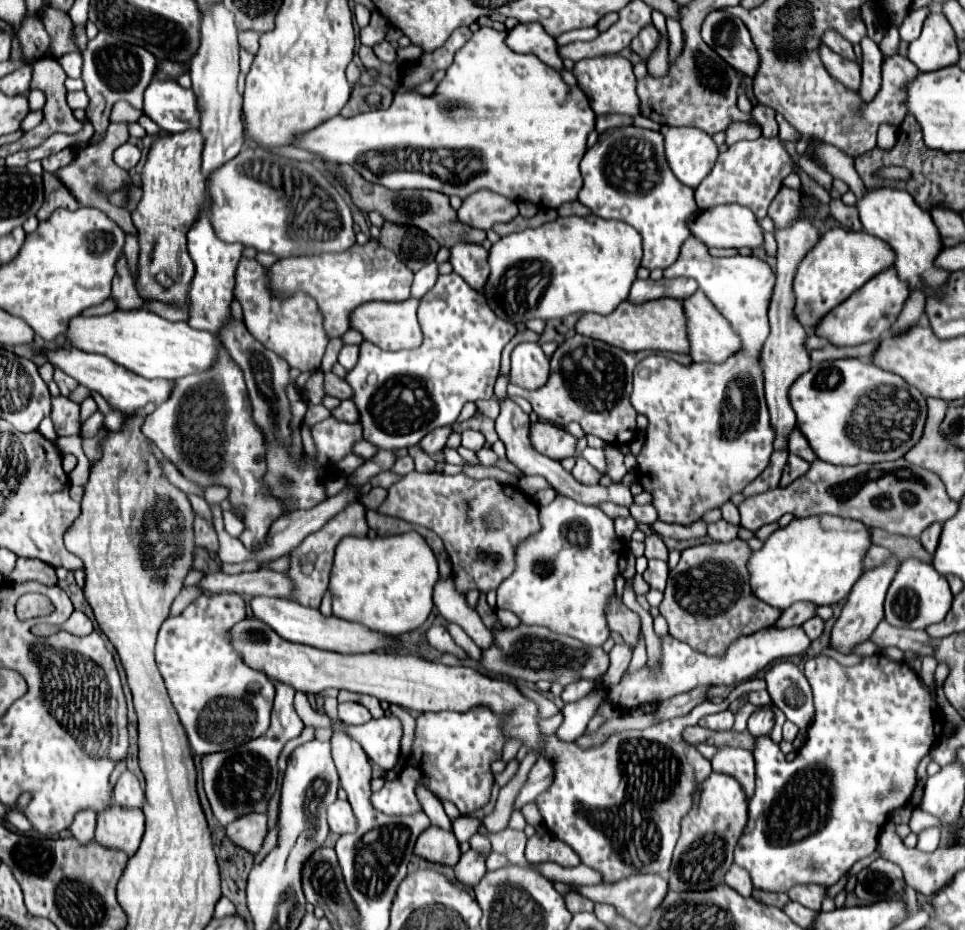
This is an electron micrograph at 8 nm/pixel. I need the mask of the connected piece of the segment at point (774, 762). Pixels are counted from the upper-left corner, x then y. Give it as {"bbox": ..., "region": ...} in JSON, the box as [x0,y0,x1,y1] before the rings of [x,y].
{"bbox":[734,656,944,892],"region":[[[817,656],[809,659],[804,664],[804,676],[808,678],[810,686],[812,686],[812,694],[814,694],[814,720],[808,728],[808,736],[804,746],[798,750],[796,758],[792,762],[785,759],[785,755],[781,751],[778,744],[774,743],[771,738],[758,738],[756,740],[756,750],[754,750],[754,758],[756,758],[756,792],[750,800],[750,808],[748,808],[748,824],[738,840],[736,852],[734,852],[734,862],[742,868],[746,868],[752,876],[754,888],[762,888],[768,892],[788,892],[792,886],[796,884],[824,884],[824,886],[832,886],[840,880],[840,876],[852,868],[854,862],[858,862],[860,858],[870,856],[878,844],[876,838],[882,830],[882,826],[886,824],[888,816],[896,810],[902,808],[910,802],[910,796],[916,788],[916,768],[920,764],[920,760],[930,752],[930,748],[934,746],[934,742],[940,738],[942,730],[944,730],[944,714],[942,710],[936,706],[936,702],[932,700],[930,692],[922,688],[918,674],[914,670],[908,668],[906,662],[890,662],[884,656],[868,656],[864,658],[858,666],[846,668],[842,664],[838,664],[834,658],[828,656]]]}

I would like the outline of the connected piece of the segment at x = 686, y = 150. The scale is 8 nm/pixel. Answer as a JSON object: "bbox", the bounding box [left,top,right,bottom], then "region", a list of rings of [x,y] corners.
{"bbox":[660,126,718,188],"region":[[[662,126],[660,132],[664,134],[666,158],[674,176],[682,184],[698,188],[718,158],[718,146],[714,144],[712,136],[698,128],[684,126]]]}

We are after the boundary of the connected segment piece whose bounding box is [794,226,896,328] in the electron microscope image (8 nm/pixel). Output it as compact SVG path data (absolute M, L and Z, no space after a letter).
M840 226L830 228L798 266L794 278L798 320L806 328L816 326L826 312L842 304L852 292L862 288L878 272L892 268L894 262L896 262L896 254L890 248L890 244L886 244L884 240L878 240L876 236L870 236L866 232L844 230Z

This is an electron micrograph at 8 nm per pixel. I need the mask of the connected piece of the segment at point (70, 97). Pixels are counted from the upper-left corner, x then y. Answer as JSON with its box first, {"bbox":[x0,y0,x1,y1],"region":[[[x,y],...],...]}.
{"bbox":[66,90,88,110],"region":[[[80,90],[80,92],[68,92],[66,100],[68,100],[72,110],[74,108],[88,108],[88,96],[86,96],[84,90]]]}

